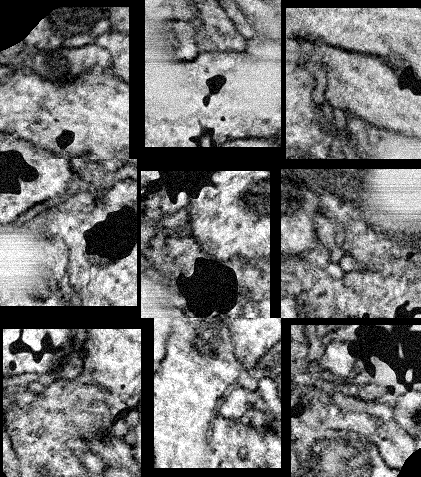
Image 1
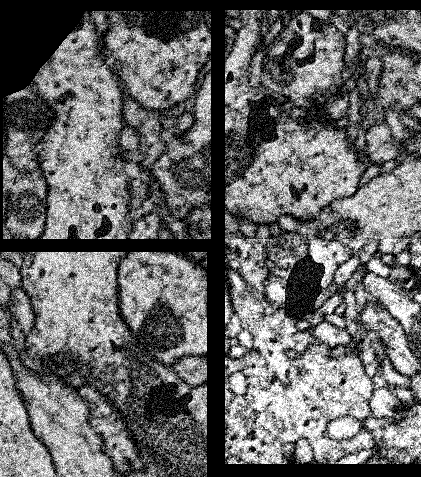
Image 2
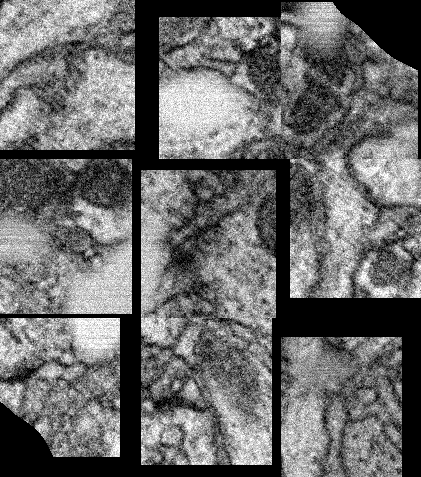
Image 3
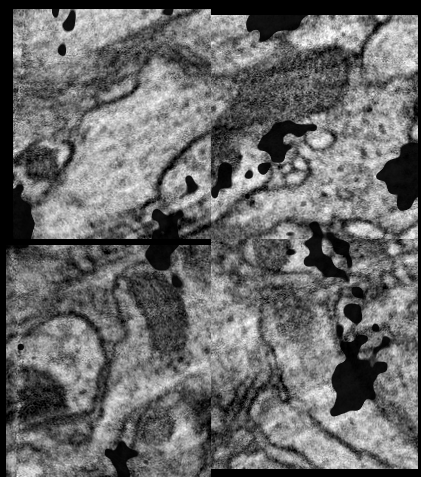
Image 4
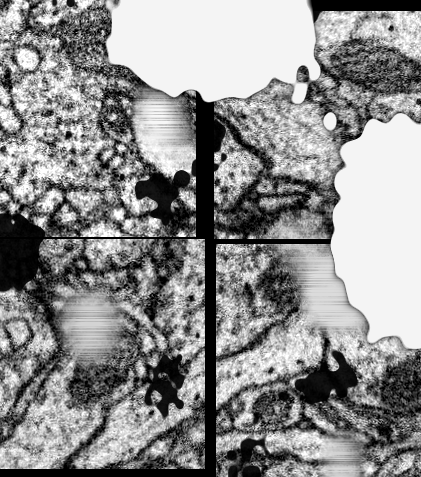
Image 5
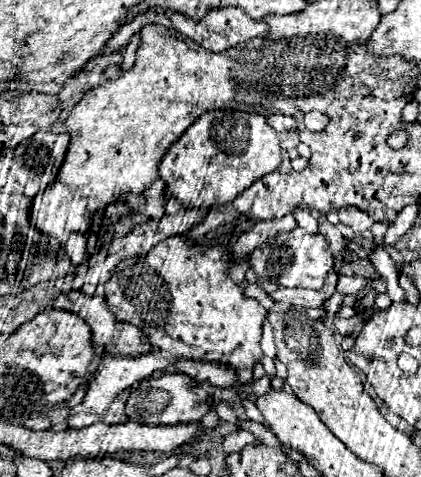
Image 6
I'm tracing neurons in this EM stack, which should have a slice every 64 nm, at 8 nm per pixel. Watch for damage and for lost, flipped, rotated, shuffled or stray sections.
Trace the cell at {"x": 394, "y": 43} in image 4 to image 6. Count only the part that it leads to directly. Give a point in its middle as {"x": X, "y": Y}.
{"x": 416, "y": 30}

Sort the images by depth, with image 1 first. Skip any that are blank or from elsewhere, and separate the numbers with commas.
1, 2, 4, 6, 3, 5

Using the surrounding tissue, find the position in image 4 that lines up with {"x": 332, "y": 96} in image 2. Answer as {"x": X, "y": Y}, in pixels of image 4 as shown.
{"x": 210, "y": 437}

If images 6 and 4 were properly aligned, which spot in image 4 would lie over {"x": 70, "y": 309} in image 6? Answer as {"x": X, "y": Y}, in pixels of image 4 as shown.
{"x": 80, "y": 313}

